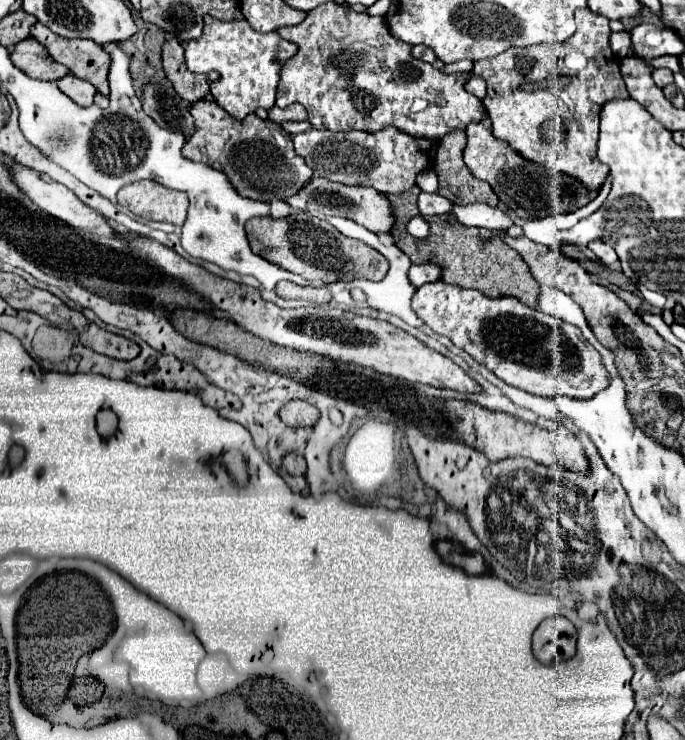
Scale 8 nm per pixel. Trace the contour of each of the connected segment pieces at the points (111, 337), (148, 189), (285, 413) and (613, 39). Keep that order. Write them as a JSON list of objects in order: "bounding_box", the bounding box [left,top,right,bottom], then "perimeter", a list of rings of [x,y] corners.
[{"bounding_box":[60,308,140,360],"perimeter":[[[62,308],[60,316],[64,316],[68,322],[72,322],[74,328],[78,330],[80,342],[98,354],[104,354],[104,356],[110,356],[116,360],[132,360],[140,354],[140,346],[136,342],[98,328],[96,324],[86,320],[84,314],[80,314],[78,310]]]},{"bounding_box":[118,180,188,226],"perimeter":[[[140,180],[124,186],[118,192],[118,204],[146,220],[182,226],[186,220],[188,196],[184,192],[168,190],[152,180]]]},{"bounding_box":[278,400,320,428],"perimeter":[[[290,400],[282,406],[282,410],[278,412],[282,422],[286,426],[302,426],[302,428],[310,428],[316,424],[316,420],[320,418],[320,412],[316,406],[304,402],[304,400]]]},{"bounding_box":[609,32,631,59],"perimeter":[[[612,32],[609,38],[609,44],[616,56],[620,59],[626,57],[631,50],[631,38],[629,32]]]}]

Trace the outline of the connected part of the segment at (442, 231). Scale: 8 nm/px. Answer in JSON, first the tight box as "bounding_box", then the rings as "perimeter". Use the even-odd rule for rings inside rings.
{"bounding_box":[388,186,538,306],"perimeter":[[[414,186],[412,190],[396,196],[388,196],[396,214],[396,224],[392,228],[392,236],[396,240],[396,246],[408,254],[412,262],[440,262],[444,266],[444,282],[456,284],[462,288],[474,288],[482,292],[488,298],[500,298],[500,296],[516,296],[520,302],[534,306],[538,296],[534,298],[534,276],[530,274],[530,268],[524,264],[524,259],[512,250],[504,240],[490,238],[482,240],[478,228],[468,228],[456,222],[452,214],[438,214],[438,216],[426,216],[426,222],[430,224],[430,236],[424,240],[412,238],[406,232],[406,224],[410,218],[418,216],[418,194],[420,188]],[[512,274],[514,274],[514,286],[512,286]]]}

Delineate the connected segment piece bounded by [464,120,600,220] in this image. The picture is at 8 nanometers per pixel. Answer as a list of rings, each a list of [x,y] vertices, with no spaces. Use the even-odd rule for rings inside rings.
[[[484,120],[470,122],[466,126],[466,136],[468,136],[468,144],[464,150],[464,162],[466,162],[468,170],[476,178],[486,180],[492,186],[492,190],[496,192],[496,196],[500,198],[500,202],[504,202],[520,218],[532,220],[532,218],[544,218],[548,214],[558,214],[558,212],[574,212],[580,206],[594,200],[600,192],[600,188],[588,190],[574,176],[560,174],[558,170],[552,170],[552,168],[546,168],[542,164],[522,158],[504,140],[494,138],[492,128],[488,128],[488,124]]]

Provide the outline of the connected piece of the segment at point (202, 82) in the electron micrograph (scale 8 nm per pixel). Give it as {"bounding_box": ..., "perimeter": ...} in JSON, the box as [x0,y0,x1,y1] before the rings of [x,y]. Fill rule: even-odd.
{"bounding_box":[162,38,210,106],"perimeter":[[[176,38],[164,44],[162,62],[164,62],[166,78],[172,82],[176,94],[180,94],[180,98],[184,98],[190,106],[198,100],[210,98],[210,76],[192,74],[186,68],[184,48]]]}

